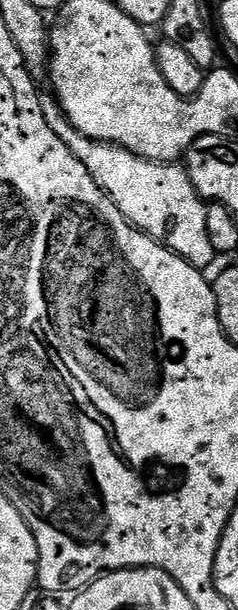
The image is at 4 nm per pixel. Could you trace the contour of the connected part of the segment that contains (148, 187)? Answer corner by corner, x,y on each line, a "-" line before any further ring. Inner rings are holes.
41,93
40,103
46,124
50,124
62,144
66,144
66,148
70,148
82,164
86,164
86,172
90,172
98,188
108,193
109,200
120,209
127,222
143,234
150,235
154,241
161,242
166,249
182,256
182,260
190,263
195,270
207,271
207,266
217,261
216,249
214,244
210,244
210,235
206,232
208,206
194,188
183,165
151,162
148,158
139,158
137,154
123,150
119,144
94,142
70,125
60,103
51,93

